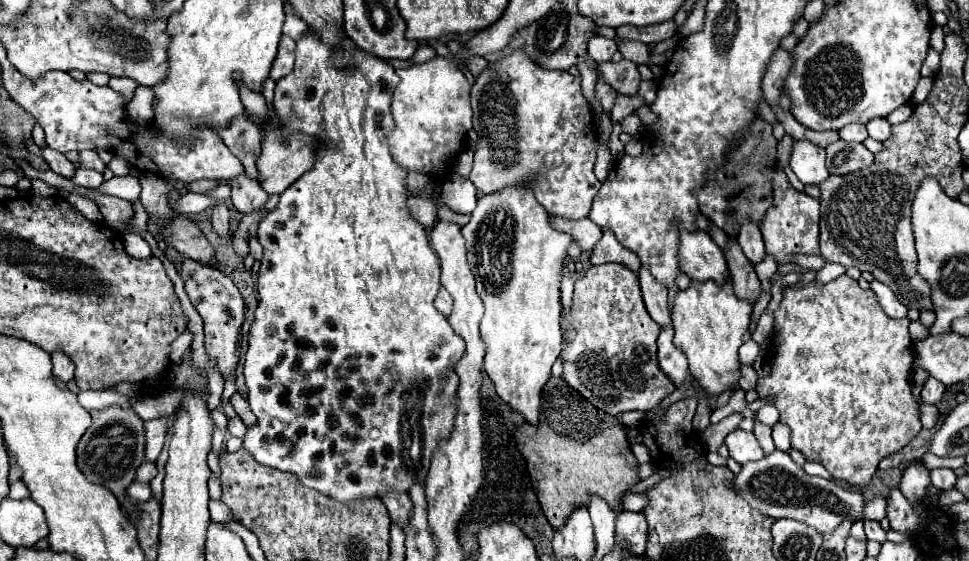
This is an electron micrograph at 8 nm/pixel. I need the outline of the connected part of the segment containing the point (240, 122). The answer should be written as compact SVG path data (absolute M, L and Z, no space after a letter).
M237 116L237 118L233 118L233 120L229 122L227 128L219 128L219 130L215 130L215 132L219 134L221 140L225 140L227 148L243 162L245 174L247 174L249 178L257 180L257 178L259 178L259 172L257 172L255 162L257 162L257 158L259 158L259 154L261 154L261 128L259 128L257 124L253 124L247 116Z

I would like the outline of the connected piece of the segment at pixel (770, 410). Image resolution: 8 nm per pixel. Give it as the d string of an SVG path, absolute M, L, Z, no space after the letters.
M763 406L763 408L759 408L759 412L757 412L757 420L761 420L761 422L767 424L767 426L773 426L773 424L777 424L777 420L779 420L779 412L777 412L775 406Z

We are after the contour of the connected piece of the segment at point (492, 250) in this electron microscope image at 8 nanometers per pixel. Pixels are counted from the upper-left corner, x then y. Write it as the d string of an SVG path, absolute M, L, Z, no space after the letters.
M505 188L501 192L483 196L477 200L477 208L471 214L467 226L463 226L463 236L467 240L467 260L469 268L477 280L477 294L485 304L485 314L479 326L481 338L485 342L485 372L495 384L499 398L509 404L515 412L537 426L541 392L551 378L551 366L557 360L563 344L561 332L561 268L565 260L567 246L573 238L565 232L557 232L549 224L549 214L541 204L537 204L533 192L525 188Z

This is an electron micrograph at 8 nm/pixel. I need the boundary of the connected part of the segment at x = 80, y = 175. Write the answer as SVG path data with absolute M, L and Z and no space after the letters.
M77 168L71 182L75 186L83 186L83 188L97 188L103 182L103 174L95 172L95 170L87 170L87 168Z

